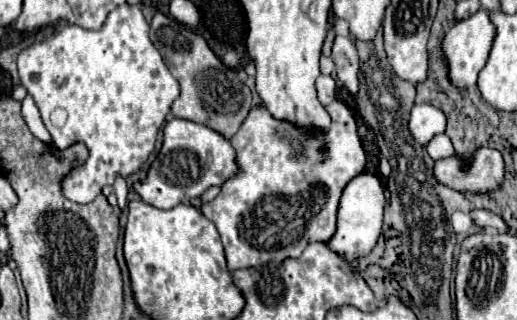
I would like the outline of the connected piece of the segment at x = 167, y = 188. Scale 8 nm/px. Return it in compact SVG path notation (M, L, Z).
M172 119L164 125L164 143L158 159L154 159L150 165L146 181L134 183L134 191L148 205L158 209L172 209L178 203L200 197L212 185L222 185L236 171L238 165L234 161L234 149L230 141L206 125L186 119Z

